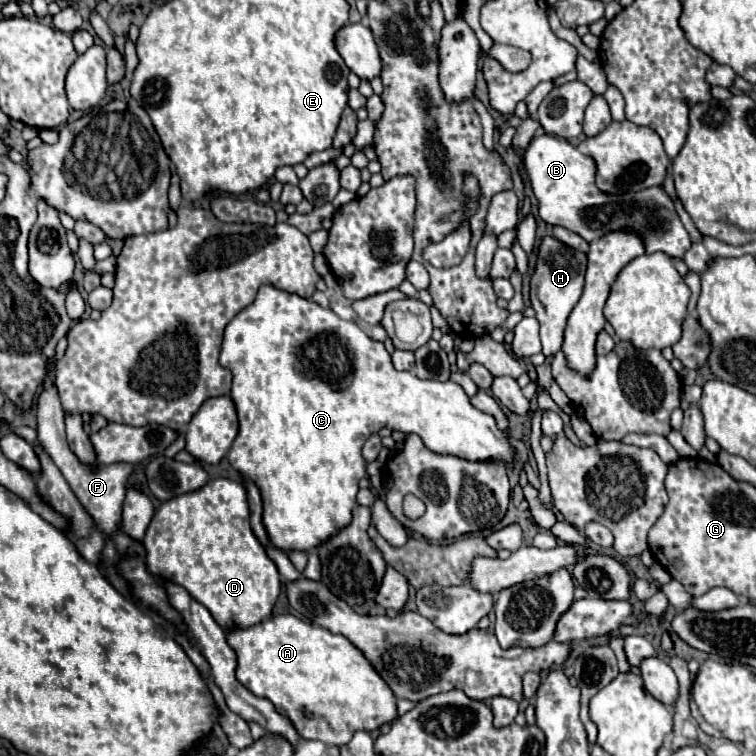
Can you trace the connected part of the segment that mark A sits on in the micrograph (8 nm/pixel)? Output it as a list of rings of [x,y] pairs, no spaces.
[[[275,615],[275,617],[267,619],[267,621],[261,621],[261,623],[253,625],[253,627],[247,627],[247,629],[231,629],[231,631],[227,633],[227,641],[229,641],[231,649],[237,653],[237,681],[239,681],[243,687],[247,687],[253,695],[257,695],[257,697],[267,697],[267,699],[275,705],[275,709],[277,709],[281,715],[285,715],[285,717],[289,717],[289,719],[293,721],[295,729],[299,731],[299,735],[301,735],[303,739],[317,739],[317,741],[323,741],[323,743],[327,743],[327,745],[345,745],[345,743],[351,741],[351,737],[353,737],[355,731],[375,731],[375,729],[379,729],[381,725],[391,723],[391,721],[397,717],[397,699],[395,699],[393,691],[389,689],[389,685],[385,683],[385,679],[373,669],[373,665],[371,665],[369,659],[363,655],[363,651],[359,651],[359,649],[357,649],[349,639],[345,639],[343,635],[333,635],[331,631],[327,631],[327,629],[323,629],[323,627],[319,627],[319,625],[305,623],[305,621],[301,621],[301,619],[293,617],[293,615]]]

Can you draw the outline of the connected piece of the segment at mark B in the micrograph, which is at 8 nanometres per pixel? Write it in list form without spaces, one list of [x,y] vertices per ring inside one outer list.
[[[541,135],[531,139],[527,149],[523,151],[523,163],[531,179],[533,193],[539,201],[539,217],[545,223],[561,225],[581,235],[587,243],[607,233],[627,229],[641,237],[647,255],[661,251],[673,259],[683,259],[685,251],[691,247],[689,233],[685,231],[675,211],[675,205],[663,187],[655,185],[637,193],[623,195],[603,193],[595,185],[595,159],[577,151],[577,147],[567,139],[553,135]]]

